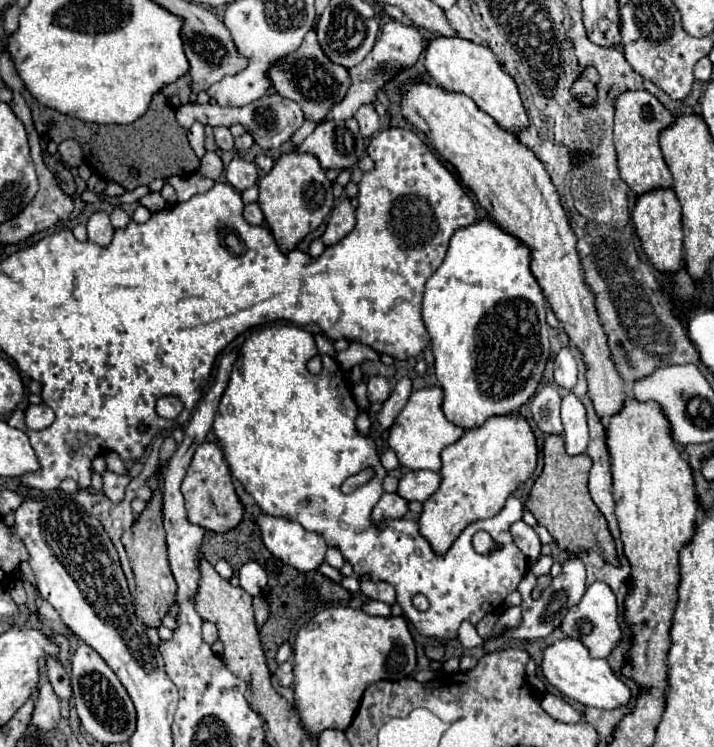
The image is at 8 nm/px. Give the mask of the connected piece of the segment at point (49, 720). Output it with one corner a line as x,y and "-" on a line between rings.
49,681
41,683
31,723
39,729
55,729
59,723
59,697

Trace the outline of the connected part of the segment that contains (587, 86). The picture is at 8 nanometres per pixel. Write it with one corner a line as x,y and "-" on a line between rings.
587,67
571,85
571,93
575,99
579,99
583,105
591,107
597,101
597,83
599,83
599,73
595,67

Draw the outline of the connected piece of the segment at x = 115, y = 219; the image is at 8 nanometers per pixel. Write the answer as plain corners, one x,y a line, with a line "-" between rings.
115,207
115,209
113,209
113,213
111,213
111,223
113,223
115,229
123,229
123,227
127,227
129,221
131,221
131,217
129,217
121,207

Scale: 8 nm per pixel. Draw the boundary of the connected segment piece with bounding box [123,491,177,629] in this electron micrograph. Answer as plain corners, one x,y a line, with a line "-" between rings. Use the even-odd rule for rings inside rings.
161,491
153,493
153,499
147,503
145,511
139,515
139,519
133,523
131,529
123,533
123,545
129,555
131,567
135,571
137,579
137,621
145,627
159,629
163,617
167,615
169,607
175,603
177,585
167,569
167,545
165,545
165,529
163,529
163,513
161,513

